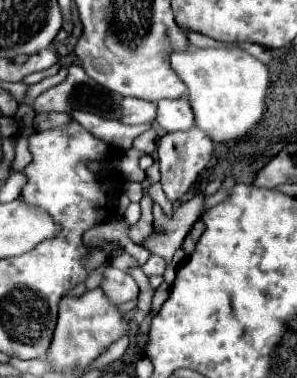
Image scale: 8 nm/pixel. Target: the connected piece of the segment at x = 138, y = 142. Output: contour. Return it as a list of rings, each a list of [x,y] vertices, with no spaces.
[[[149,128],[143,134],[139,134],[133,142],[133,148],[139,150],[139,152],[145,152],[145,154],[155,152],[155,148],[157,148],[157,130]]]

